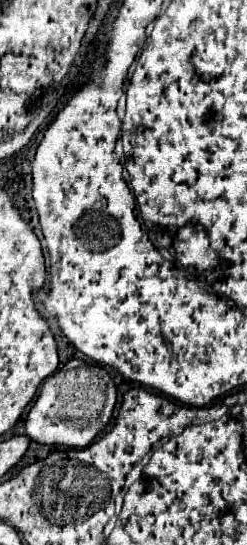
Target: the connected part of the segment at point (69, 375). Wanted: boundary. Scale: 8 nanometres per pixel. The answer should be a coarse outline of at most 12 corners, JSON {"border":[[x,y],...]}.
{"border":[[68,361],[26,419],[38,445],[88,447],[110,423],[116,389]]}

